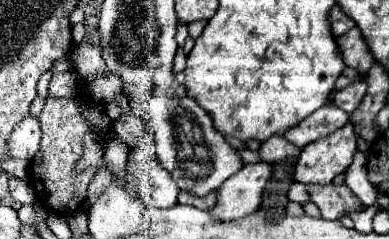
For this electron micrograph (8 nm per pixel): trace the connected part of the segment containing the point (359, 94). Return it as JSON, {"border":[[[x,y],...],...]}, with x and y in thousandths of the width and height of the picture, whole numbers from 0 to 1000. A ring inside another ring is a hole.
{"border":[[[923,314],[913,331],[913,347],[902,347],[897,364],[887,364],[877,381],[861,381],[861,439],[892,473],[907,473],[923,448],[923,431],[933,423],[938,389],[943,389],[943,339],[933,314]]]}

